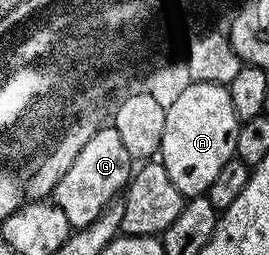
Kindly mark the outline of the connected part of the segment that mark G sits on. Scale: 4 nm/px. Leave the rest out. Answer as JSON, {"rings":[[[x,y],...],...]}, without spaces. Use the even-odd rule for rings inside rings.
{"rings":[[[101,126],[81,147],[80,154],[73,159],[69,171],[56,183],[52,202],[60,210],[64,210],[64,218],[68,218],[71,229],[77,230],[89,226],[97,219],[102,209],[115,199],[129,184],[132,175],[132,158],[128,150],[124,150],[124,142],[120,134],[116,134],[113,126]]]}

